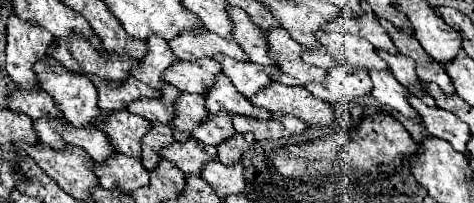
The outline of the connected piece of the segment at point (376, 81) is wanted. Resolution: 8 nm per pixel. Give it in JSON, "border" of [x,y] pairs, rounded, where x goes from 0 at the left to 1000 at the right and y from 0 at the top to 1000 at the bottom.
{"border":[[[783,350],[778,369],[783,369],[783,399],[787,399],[787,478],[804,517],[838,547],[854,586],[888,606],[888,576],[863,517],[863,488],[859,488],[863,478],[863,438],[854,438],[821,350],[804,350],[804,360],[800,350]]]}

